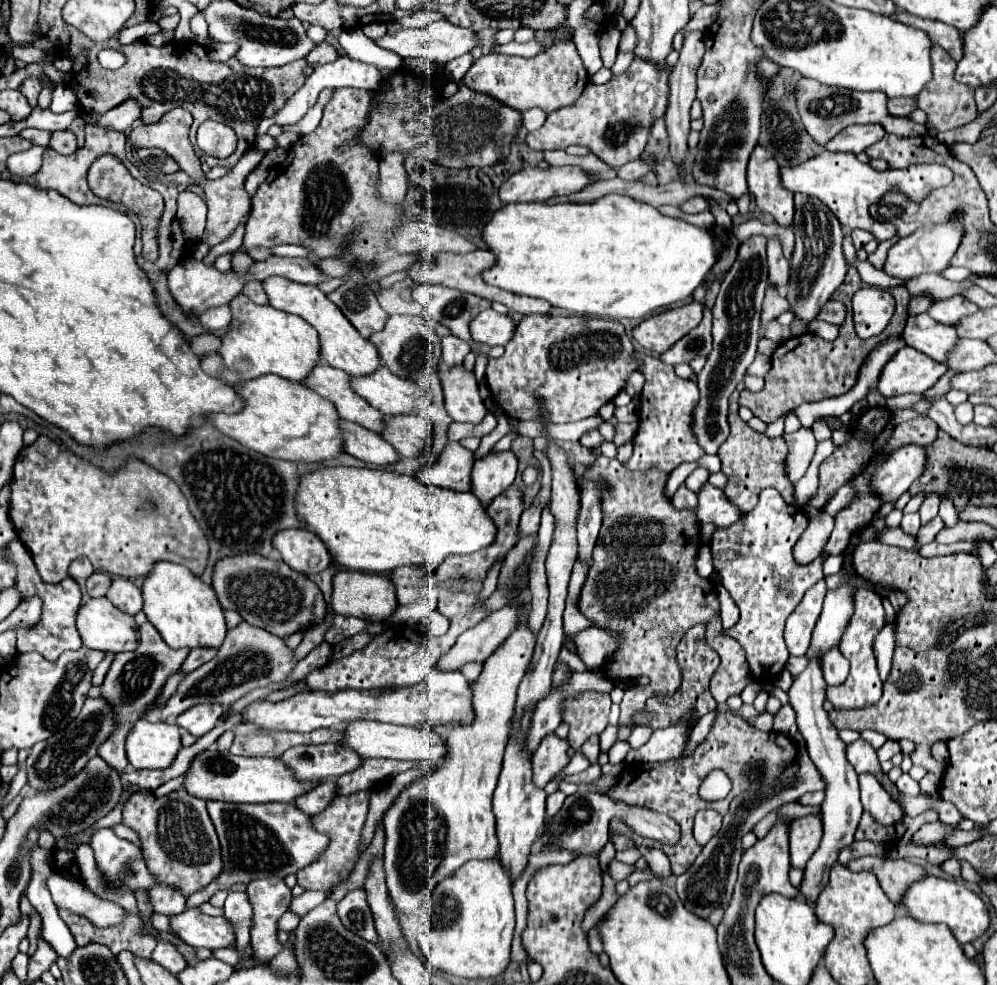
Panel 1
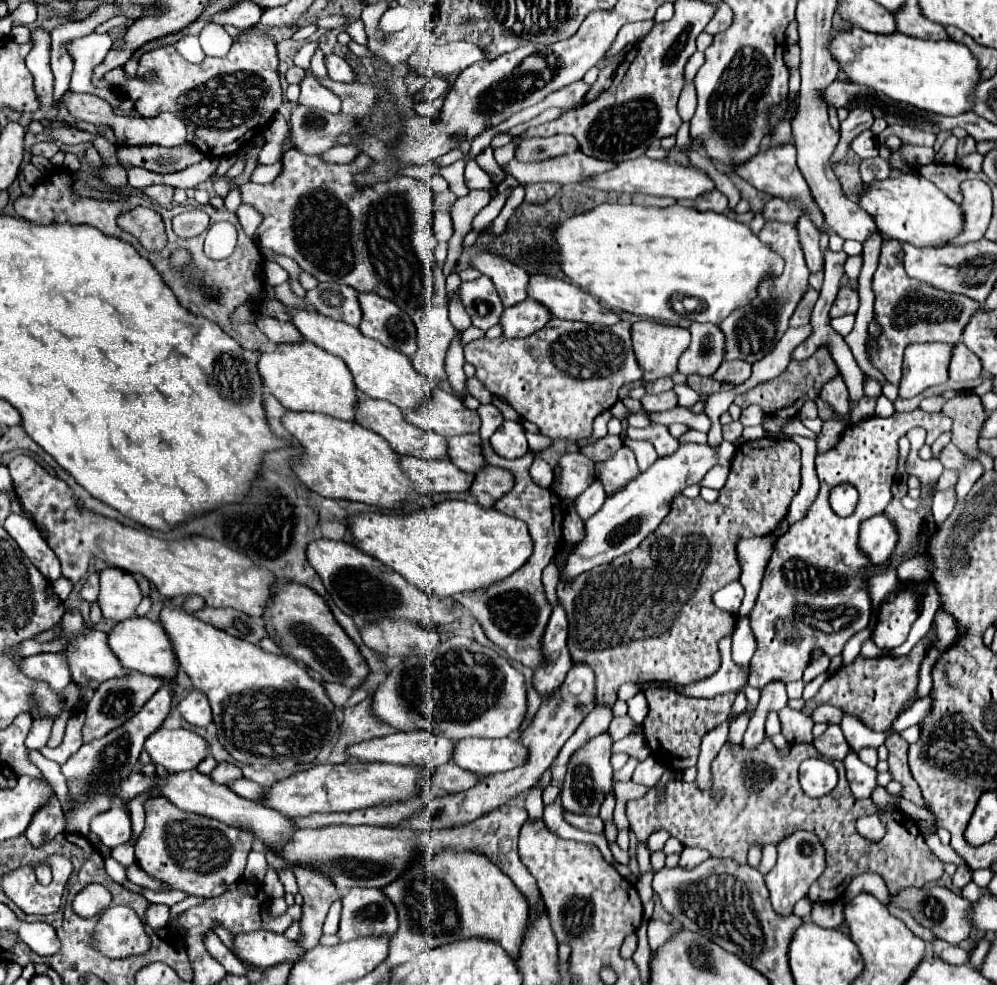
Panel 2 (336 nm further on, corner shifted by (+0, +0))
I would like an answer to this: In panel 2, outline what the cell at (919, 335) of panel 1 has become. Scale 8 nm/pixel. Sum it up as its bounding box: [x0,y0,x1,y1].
[949,343,981,381]

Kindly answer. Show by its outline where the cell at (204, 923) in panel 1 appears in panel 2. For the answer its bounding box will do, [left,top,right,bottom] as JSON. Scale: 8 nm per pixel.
[235,931,305,967]

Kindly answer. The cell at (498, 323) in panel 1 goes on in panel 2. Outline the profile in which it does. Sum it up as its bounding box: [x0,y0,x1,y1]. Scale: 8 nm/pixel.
[501,299,551,337]

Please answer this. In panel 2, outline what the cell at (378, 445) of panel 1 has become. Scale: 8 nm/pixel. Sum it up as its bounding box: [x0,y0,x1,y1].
[401,457,475,493]

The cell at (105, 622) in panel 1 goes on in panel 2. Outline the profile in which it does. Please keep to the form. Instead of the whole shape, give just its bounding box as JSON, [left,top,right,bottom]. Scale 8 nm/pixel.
[109,617,179,683]

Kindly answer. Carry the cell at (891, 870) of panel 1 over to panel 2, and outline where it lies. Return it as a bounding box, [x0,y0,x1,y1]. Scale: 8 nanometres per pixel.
[891,887,973,945]

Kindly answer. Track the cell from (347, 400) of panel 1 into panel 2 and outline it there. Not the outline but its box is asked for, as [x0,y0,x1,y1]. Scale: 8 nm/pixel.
[355,397,449,459]

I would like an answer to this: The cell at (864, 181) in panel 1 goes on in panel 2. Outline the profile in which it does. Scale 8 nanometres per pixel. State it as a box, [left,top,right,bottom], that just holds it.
[859,173,965,247]

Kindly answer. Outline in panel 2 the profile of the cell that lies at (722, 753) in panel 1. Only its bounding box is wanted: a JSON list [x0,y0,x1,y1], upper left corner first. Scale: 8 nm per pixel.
[627,739,943,903]

